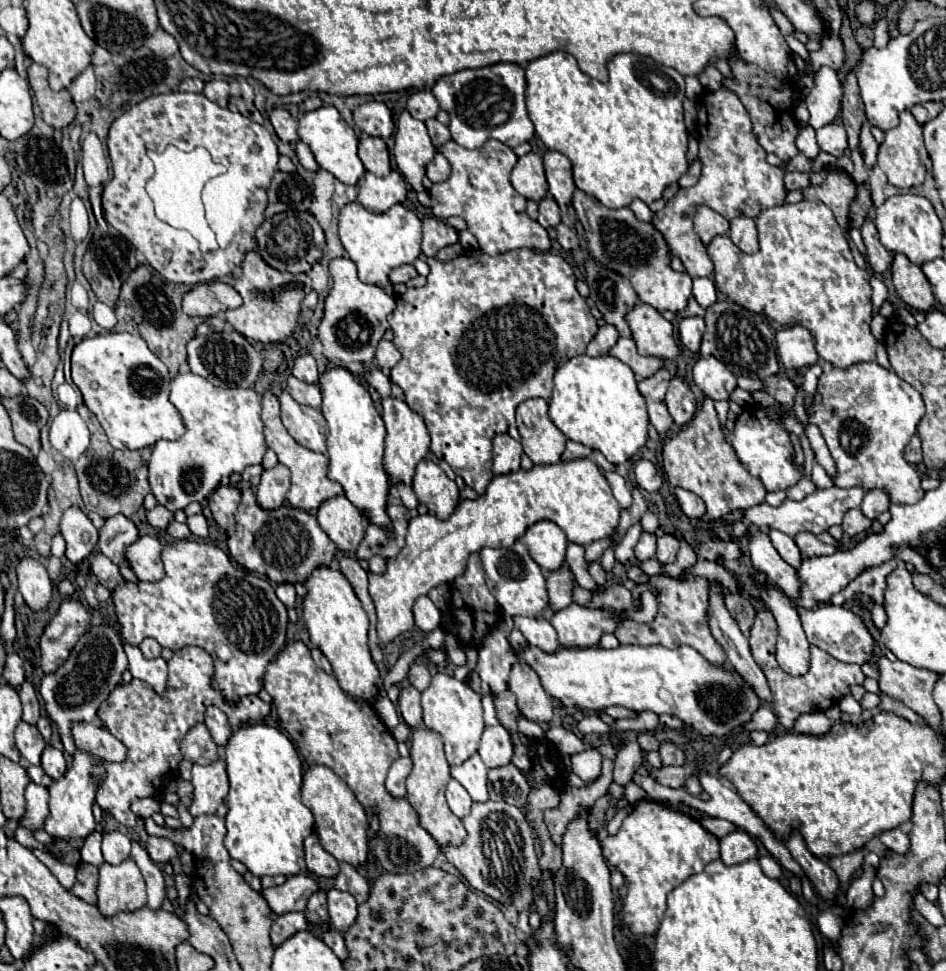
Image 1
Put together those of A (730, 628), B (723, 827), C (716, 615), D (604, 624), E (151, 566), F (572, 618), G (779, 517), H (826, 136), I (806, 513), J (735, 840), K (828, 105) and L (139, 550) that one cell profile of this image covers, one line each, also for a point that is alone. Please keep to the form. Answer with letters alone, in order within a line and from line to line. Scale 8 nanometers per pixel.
A C
B
D F
E L
G I
H
J
K

